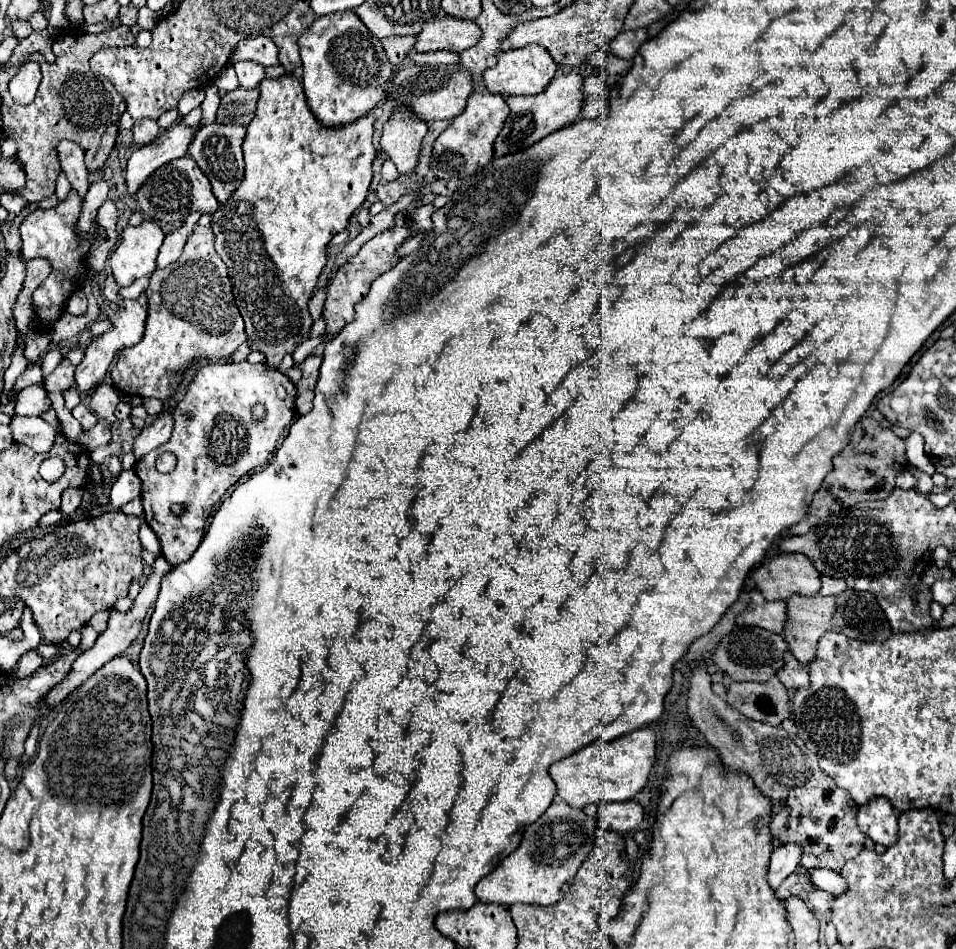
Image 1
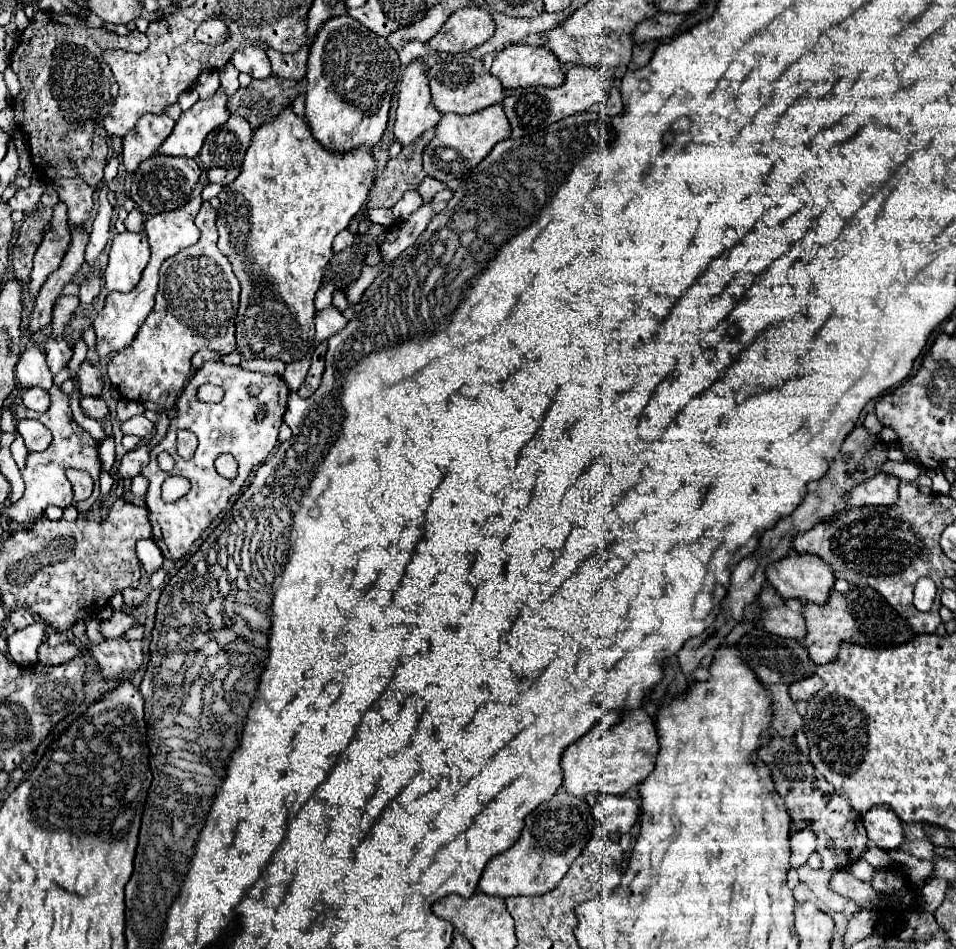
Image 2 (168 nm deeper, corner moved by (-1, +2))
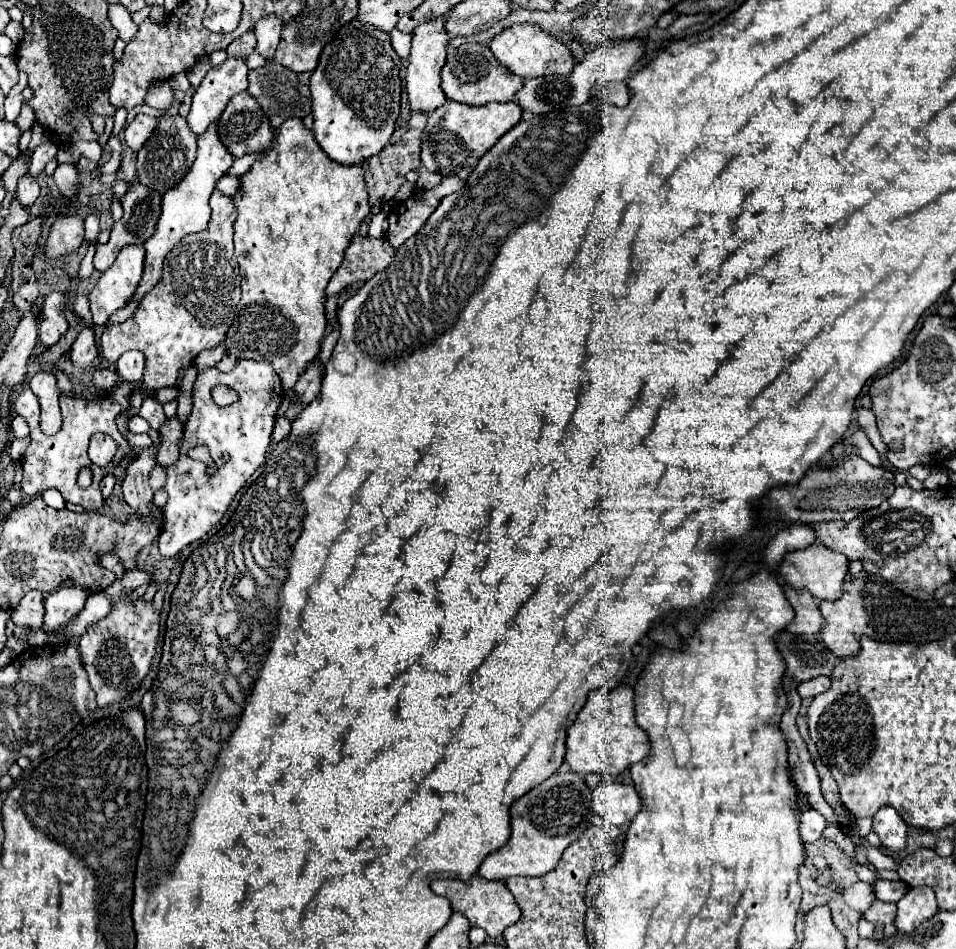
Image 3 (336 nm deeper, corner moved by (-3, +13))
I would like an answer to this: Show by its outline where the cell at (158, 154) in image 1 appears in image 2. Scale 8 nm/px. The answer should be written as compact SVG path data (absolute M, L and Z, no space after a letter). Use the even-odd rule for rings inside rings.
M218 89L208 99L198 99L176 121L174 131L158 149L158 155L198 157L206 135L226 123L228 117L228 95L222 89Z

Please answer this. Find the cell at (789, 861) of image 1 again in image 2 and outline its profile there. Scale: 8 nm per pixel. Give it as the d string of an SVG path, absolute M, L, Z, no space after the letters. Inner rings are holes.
M810 829L796 831L790 837L790 847L792 847L792 867L800 867L808 861L808 857L816 851L816 837Z

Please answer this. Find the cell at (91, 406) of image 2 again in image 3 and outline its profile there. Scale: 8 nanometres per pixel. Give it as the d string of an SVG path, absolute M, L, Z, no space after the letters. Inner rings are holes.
M108 368L96 370L94 372L94 378L92 378L94 388L96 390L102 390L102 392L110 392L116 382L118 382L118 374L114 370L108 370Z

